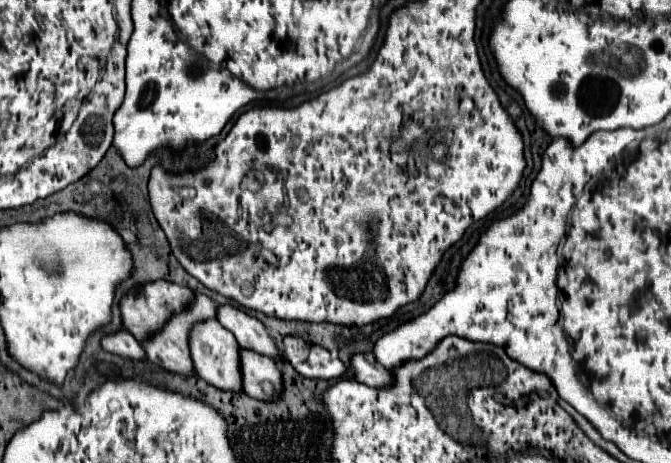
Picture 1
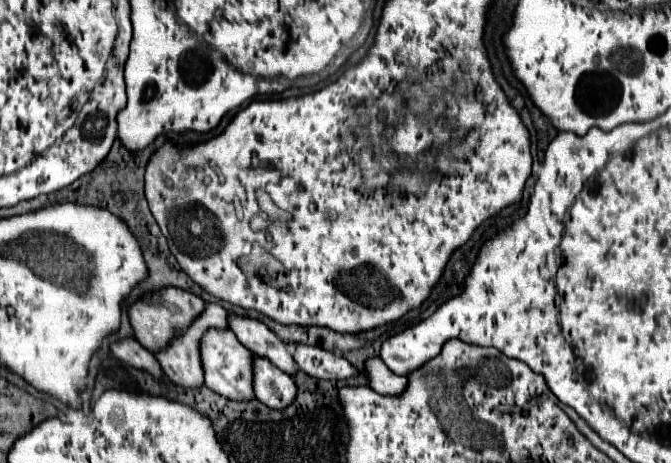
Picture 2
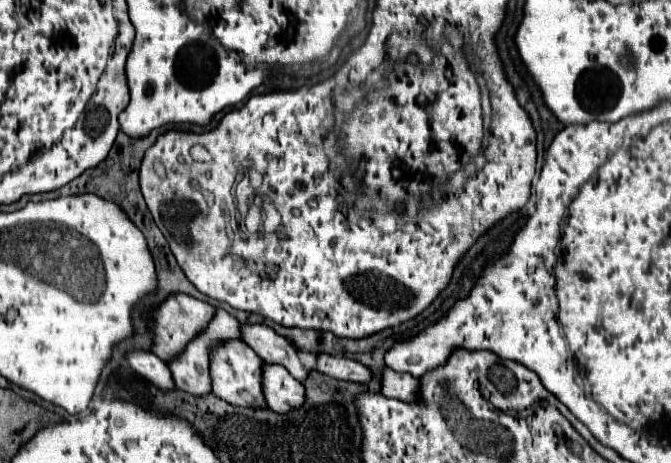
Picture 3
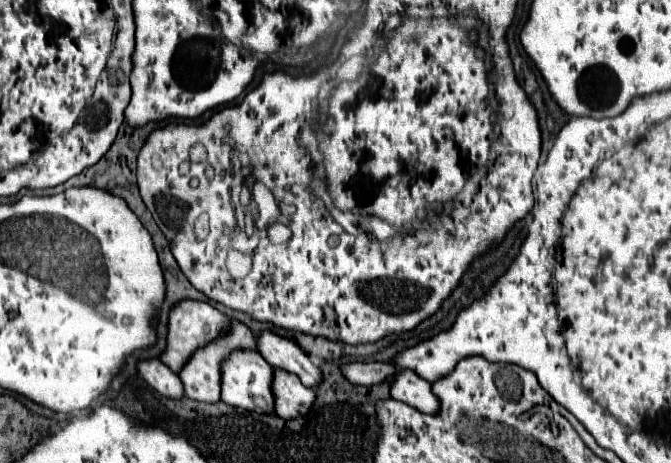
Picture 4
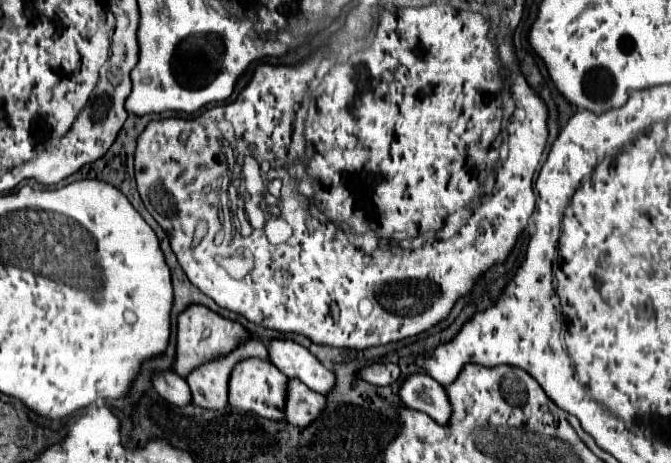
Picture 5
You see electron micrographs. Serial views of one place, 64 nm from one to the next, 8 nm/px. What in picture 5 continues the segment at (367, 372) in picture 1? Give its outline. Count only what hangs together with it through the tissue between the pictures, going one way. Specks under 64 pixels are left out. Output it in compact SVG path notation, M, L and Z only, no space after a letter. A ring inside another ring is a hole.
M410 374L402 382L398 396L404 402L404 406L428 414L438 424L448 422L450 402L446 402L444 386L434 382L428 374Z

